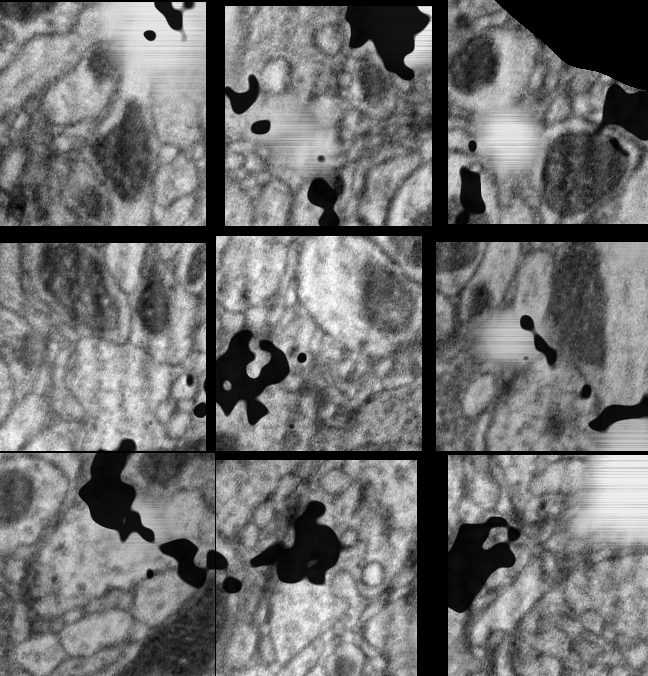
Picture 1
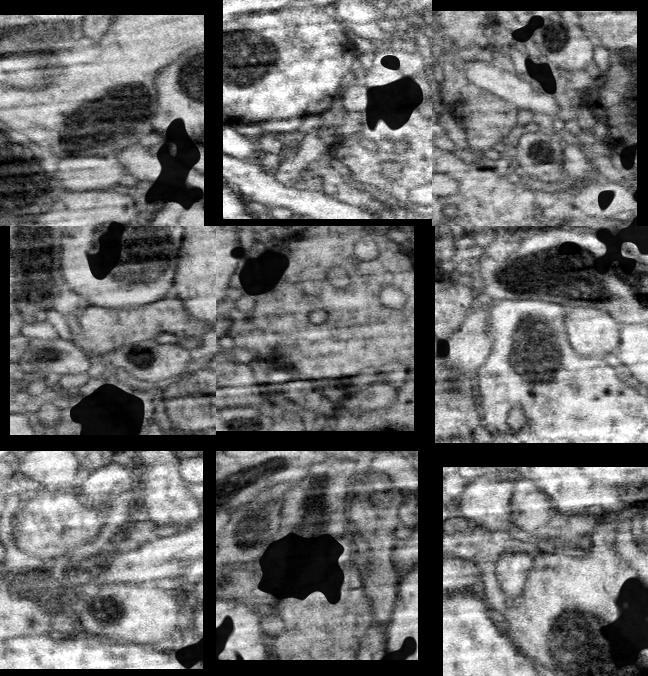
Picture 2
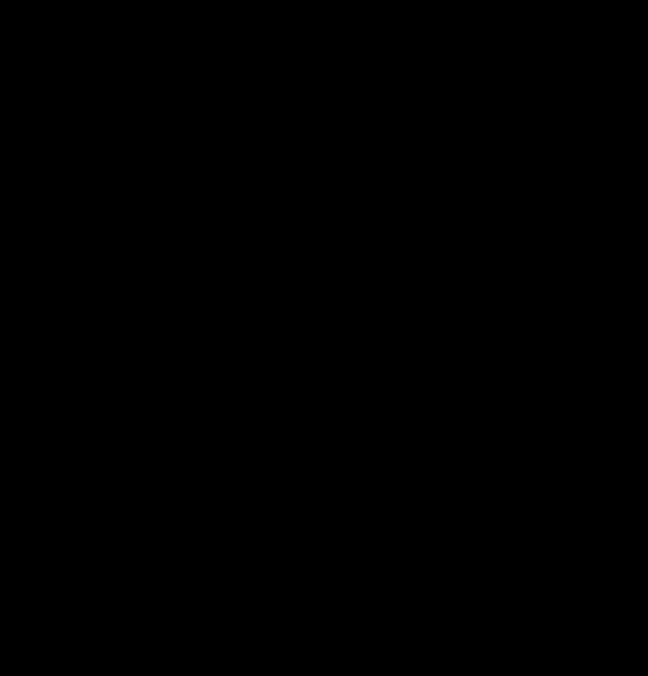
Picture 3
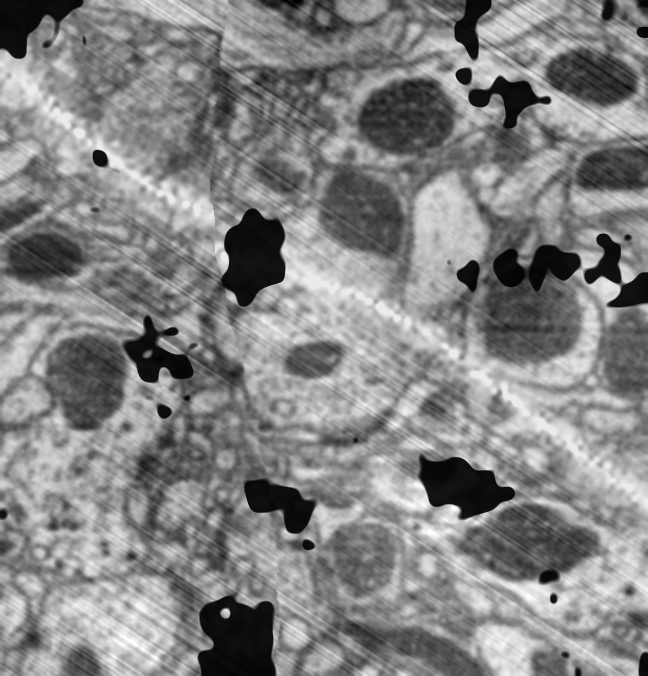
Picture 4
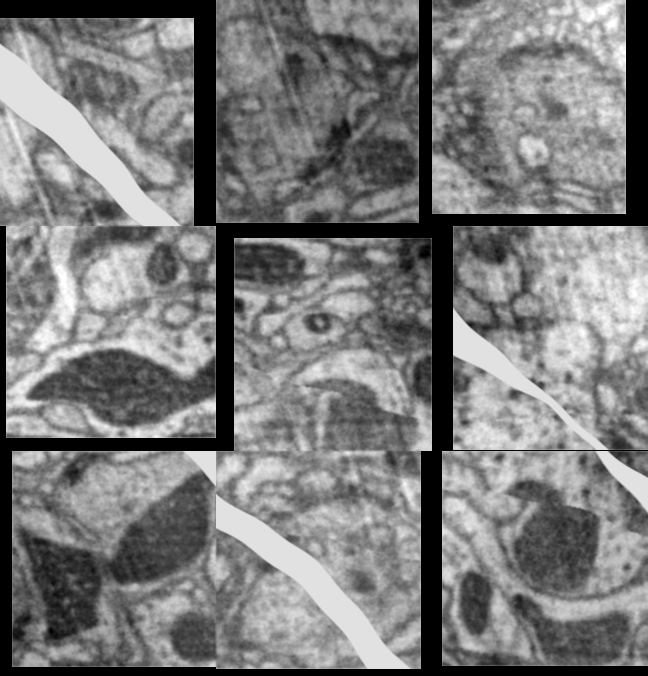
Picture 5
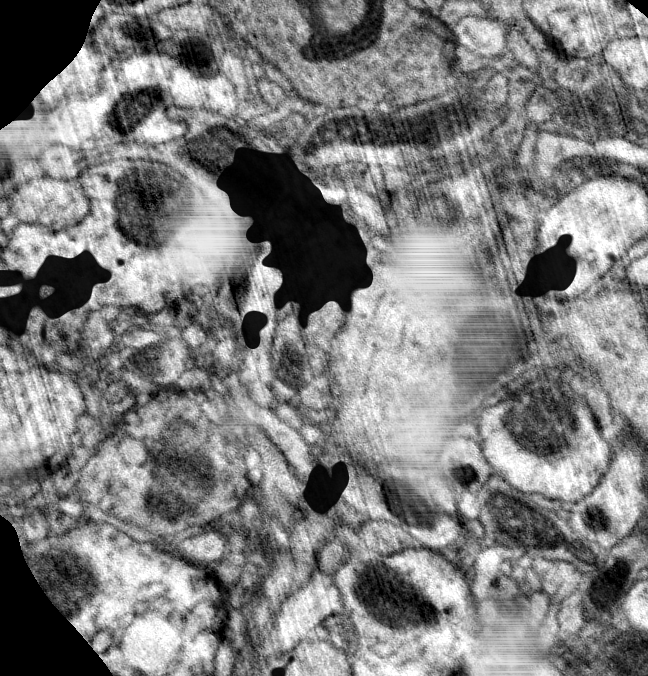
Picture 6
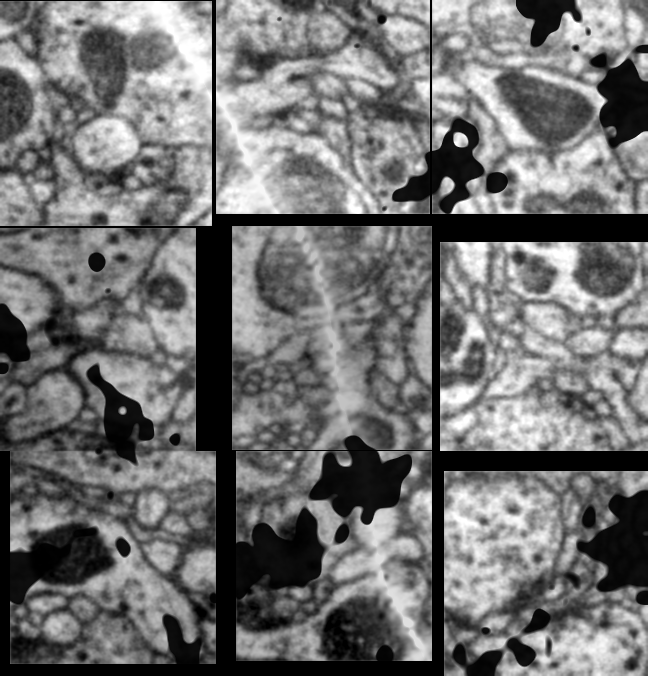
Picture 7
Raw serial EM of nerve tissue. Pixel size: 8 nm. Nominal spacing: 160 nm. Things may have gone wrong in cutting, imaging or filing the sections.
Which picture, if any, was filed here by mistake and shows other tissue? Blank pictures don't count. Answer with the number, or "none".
7

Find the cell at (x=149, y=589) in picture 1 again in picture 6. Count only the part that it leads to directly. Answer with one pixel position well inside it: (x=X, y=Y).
(x=53, y=205)

